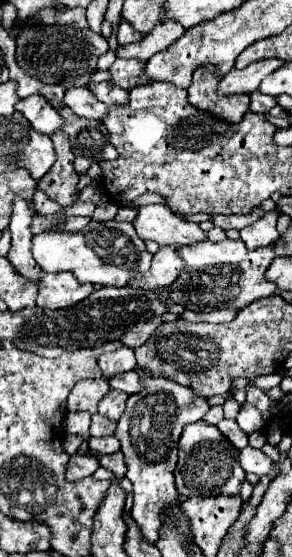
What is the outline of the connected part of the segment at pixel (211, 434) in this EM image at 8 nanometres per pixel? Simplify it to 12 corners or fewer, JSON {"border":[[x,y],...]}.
{"border":[[204,421],[180,439],[182,497],[240,493],[240,451]]}

